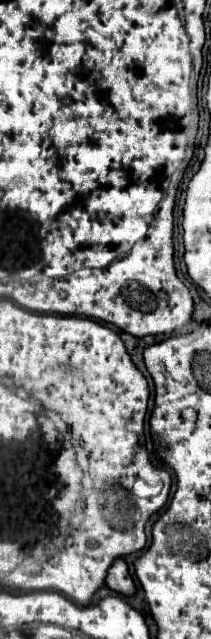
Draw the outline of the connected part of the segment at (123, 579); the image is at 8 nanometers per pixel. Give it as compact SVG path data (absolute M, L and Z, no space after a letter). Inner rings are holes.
M117 559L113 569L109 569L105 585L111 591L115 591L119 595L125 595L125 597L131 597L135 593L135 583L133 583L133 579L129 575L129 569L127 569L127 563L123 559Z

